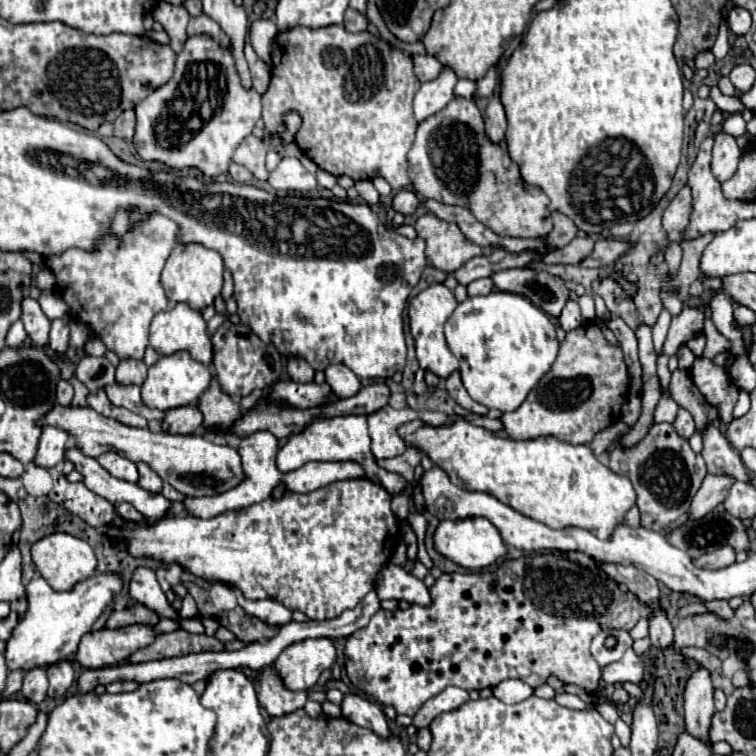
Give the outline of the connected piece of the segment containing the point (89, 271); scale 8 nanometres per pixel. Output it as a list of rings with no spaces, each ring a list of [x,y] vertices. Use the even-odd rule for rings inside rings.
[[[150,213],[134,227],[130,227],[124,235],[104,233],[92,251],[68,249],[60,255],[44,257],[46,267],[56,277],[56,291],[70,307],[74,319],[78,319],[80,323],[86,321],[90,331],[106,345],[108,351],[114,351],[118,359],[142,359],[148,347],[150,321],[154,319],[156,313],[168,309],[168,297],[164,295],[160,273],[168,255],[178,245],[178,235],[180,235],[180,225],[176,221],[160,213]]]

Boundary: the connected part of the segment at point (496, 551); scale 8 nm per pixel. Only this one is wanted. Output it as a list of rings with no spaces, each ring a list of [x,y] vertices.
[[[482,517],[440,521],[436,531],[434,531],[434,549],[442,557],[446,557],[452,563],[456,563],[460,567],[466,567],[466,569],[484,569],[506,553],[504,541],[502,541],[498,529],[488,519],[482,519]]]

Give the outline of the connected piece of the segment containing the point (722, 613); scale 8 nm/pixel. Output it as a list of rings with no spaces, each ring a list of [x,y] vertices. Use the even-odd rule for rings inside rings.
[[[706,601],[704,605],[706,605],[706,609],[708,609],[710,613],[716,613],[716,615],[722,617],[722,619],[732,619],[732,617],[734,617],[734,611],[730,609],[728,601]]]

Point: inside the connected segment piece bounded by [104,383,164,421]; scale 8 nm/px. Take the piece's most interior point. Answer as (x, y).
(128, 396)

